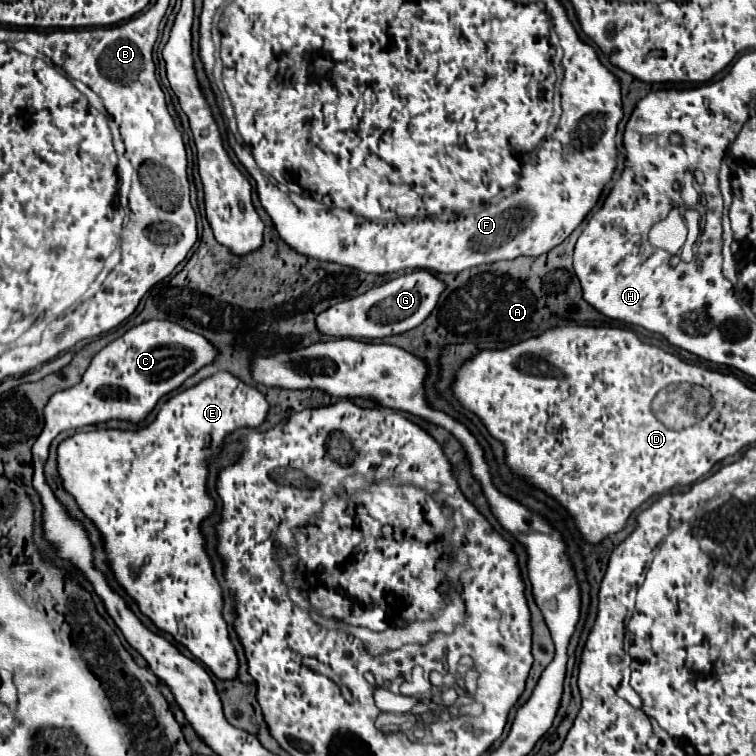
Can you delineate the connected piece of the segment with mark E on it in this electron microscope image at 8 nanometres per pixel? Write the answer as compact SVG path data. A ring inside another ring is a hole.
M220 371L204 381L200 381L198 385L190 387L190 389L184 389L180 393L176 393L174 397L170 397L158 411L156 419L140 429L96 429L96 431L80 431L80 433L74 433L72 437L66 437L60 445L58 445L58 475L60 475L60 481L62 481L62 487L66 493L70 493L74 497L74 501L78 503L80 511L84 513L86 519L90 519L96 529L100 531L102 535L102 541L104 541L104 547L106 547L106 563L110 567L110 571L114 573L114 579L118 581L118 585L136 601L138 609L142 615L146 615L148 619L152 619L152 623L162 629L164 633L170 633L180 645L184 645L198 661L202 661L202 665L212 673L216 675L218 679L222 681L234 681L238 677L238 655L236 655L236 649L230 641L230 633L228 633L228 623L224 621L224 591L222 587L218 585L216 577L214 577L214 569L212 569L212 561L206 553L206 539L204 539L204 533L200 529L202 521L206 517L212 515L214 507L216 507L216 501L208 495L206 491L206 479L208 479L208 465L210 465L210 459L214 455L220 455L222 449L224 449L224 439L226 435L234 433L236 429L240 427L260 427L264 421L266 421L266 415L268 415L268 401L264 399L264 395L256 389L256 387L250 387L250 385L244 385L240 379L236 379L232 373L226 373L226 371Z

